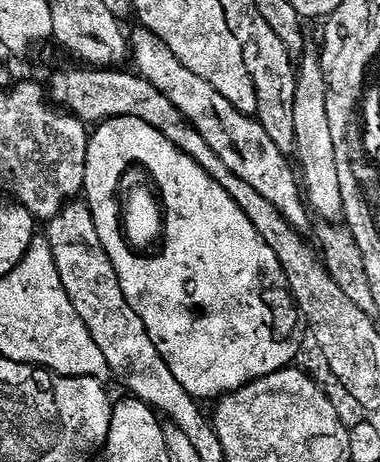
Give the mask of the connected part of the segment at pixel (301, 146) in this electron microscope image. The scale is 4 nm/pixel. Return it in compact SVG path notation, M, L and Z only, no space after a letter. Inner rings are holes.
M305 51L302 63L299 65L296 77L296 109L294 110L296 150L294 156L298 161L299 171L302 173L302 184L310 197L311 207L312 204L316 207L323 221L336 222L341 219L343 204L342 198L339 196L337 163L335 161L334 141L330 136L329 119L326 118L324 111L320 110L323 109L328 86L317 51ZM312 104L316 110L320 111L312 112ZM310 195L312 195L312 200Z

